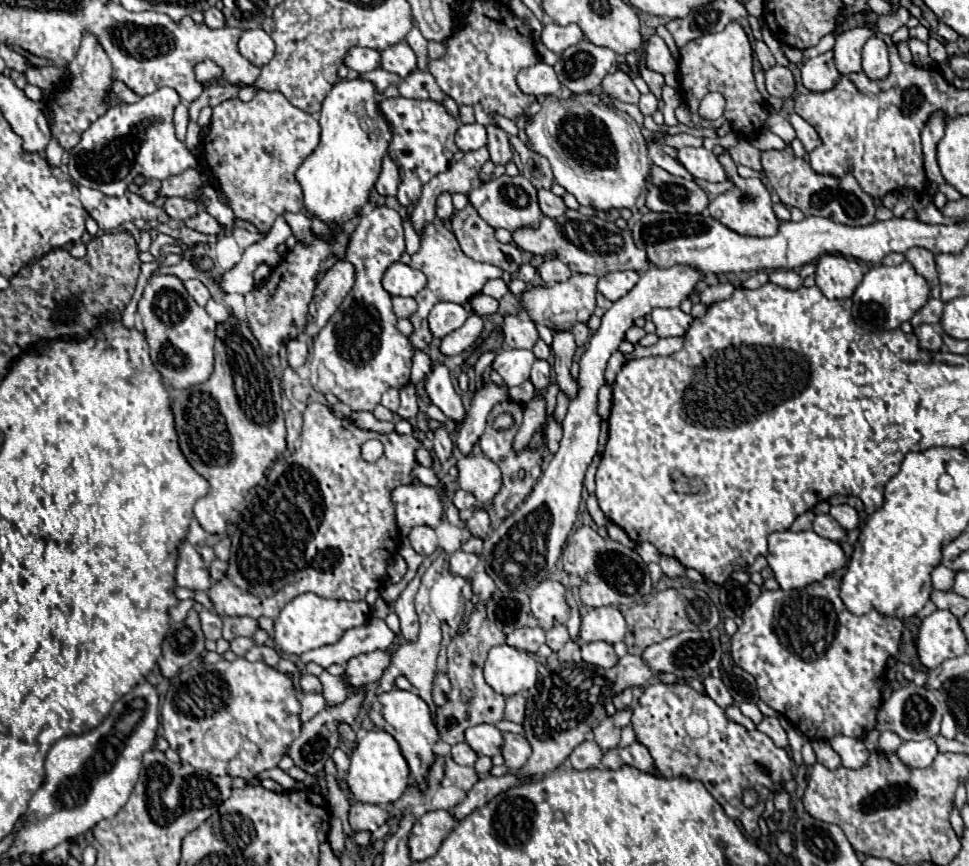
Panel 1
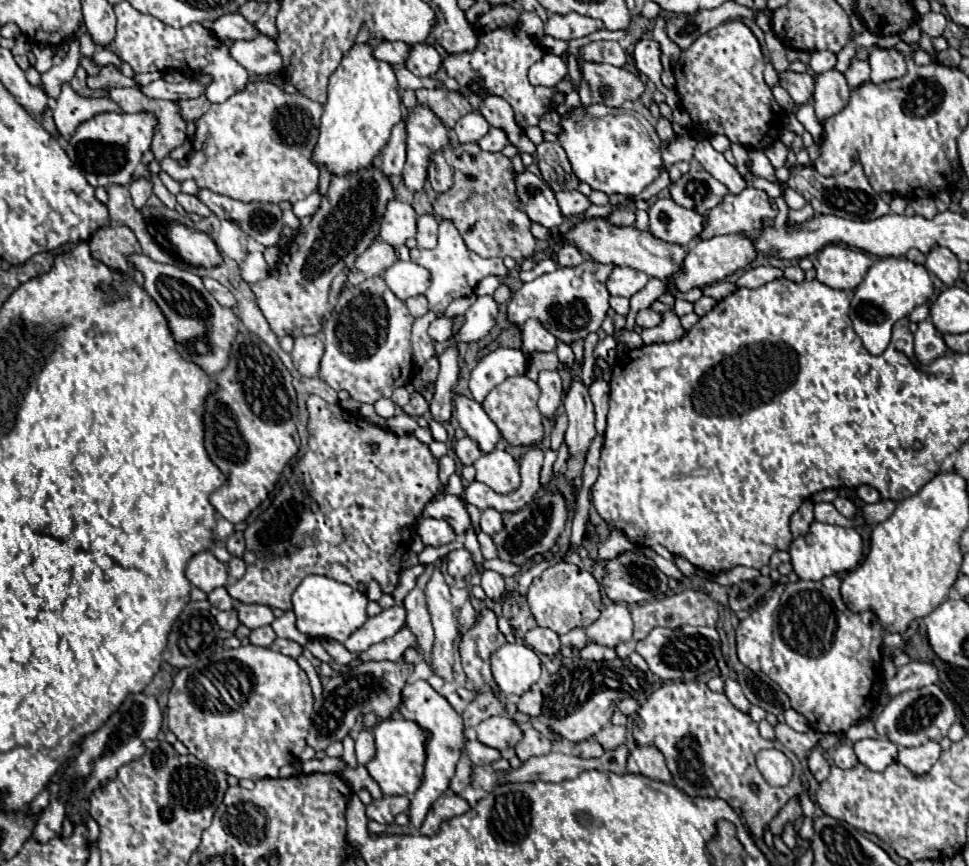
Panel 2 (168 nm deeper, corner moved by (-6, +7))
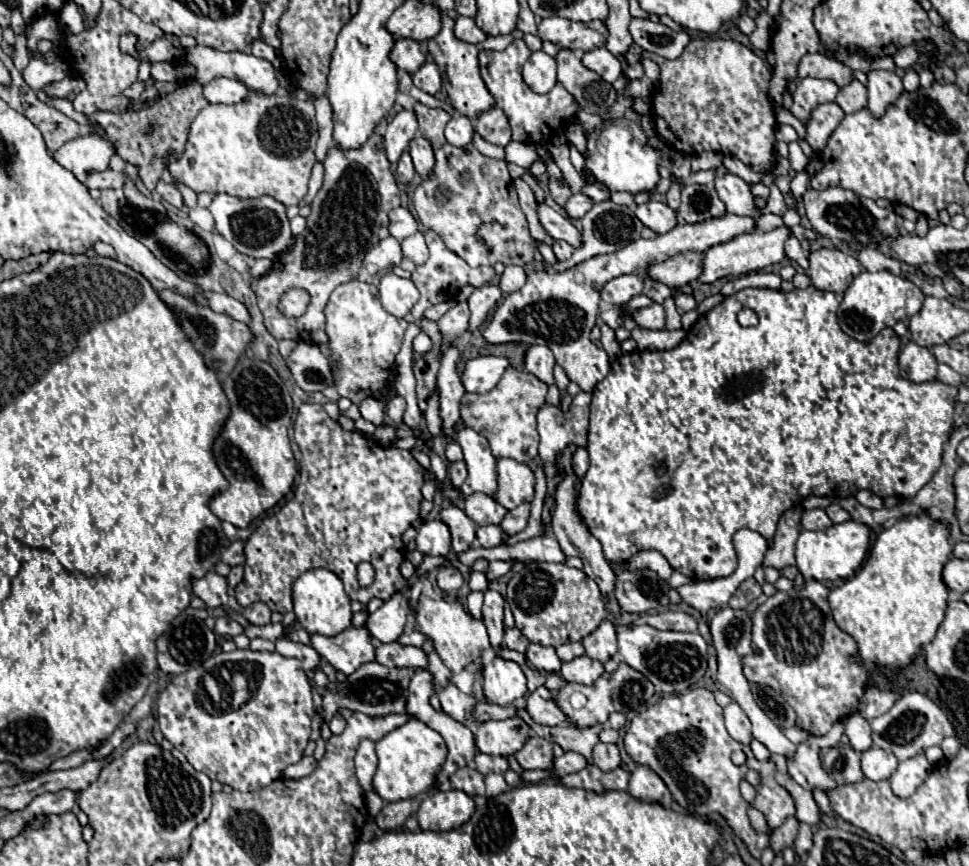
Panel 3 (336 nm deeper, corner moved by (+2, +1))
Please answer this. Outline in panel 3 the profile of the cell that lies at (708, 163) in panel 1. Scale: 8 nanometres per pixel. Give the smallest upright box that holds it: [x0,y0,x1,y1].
[716,174,756,214]

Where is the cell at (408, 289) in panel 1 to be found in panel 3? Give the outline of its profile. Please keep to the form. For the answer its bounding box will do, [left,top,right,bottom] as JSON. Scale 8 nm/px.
[380,272,418,318]

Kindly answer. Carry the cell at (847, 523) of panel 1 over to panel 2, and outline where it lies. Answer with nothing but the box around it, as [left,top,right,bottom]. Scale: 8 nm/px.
[834,498,856,518]

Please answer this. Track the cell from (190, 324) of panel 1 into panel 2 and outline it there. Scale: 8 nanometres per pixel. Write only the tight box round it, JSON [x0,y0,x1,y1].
[128,254,238,376]

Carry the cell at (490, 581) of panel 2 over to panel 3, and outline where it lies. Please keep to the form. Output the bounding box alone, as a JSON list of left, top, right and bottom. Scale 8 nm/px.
[482,588,504,646]

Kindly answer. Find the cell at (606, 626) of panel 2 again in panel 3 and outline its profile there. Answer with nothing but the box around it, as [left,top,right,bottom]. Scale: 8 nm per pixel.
[582,620,618,662]

